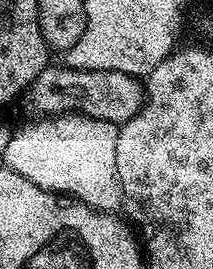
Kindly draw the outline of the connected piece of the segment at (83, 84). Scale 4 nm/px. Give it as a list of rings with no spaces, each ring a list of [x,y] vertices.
[[[49,65],[28,86],[26,98],[40,117],[85,115],[98,121],[122,125],[140,112],[144,104],[144,87],[135,75],[114,73],[110,69],[74,69],[67,65]]]

